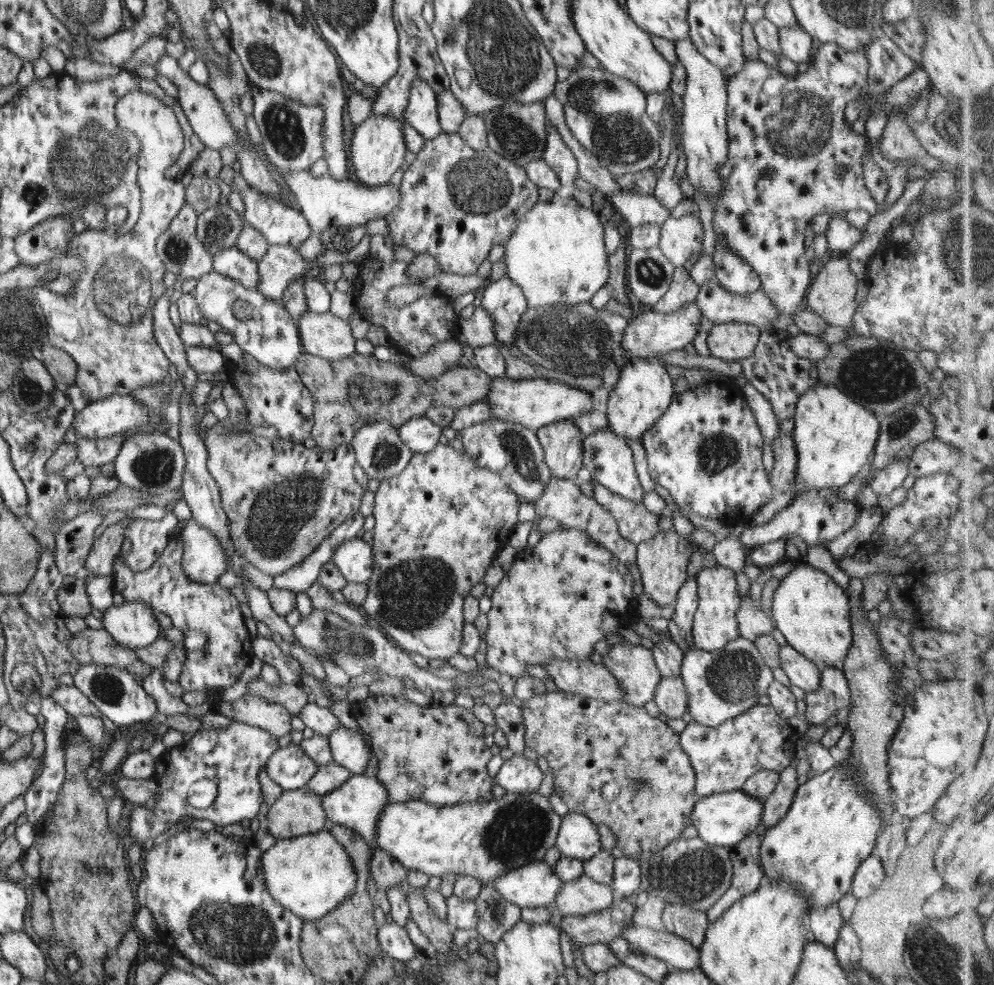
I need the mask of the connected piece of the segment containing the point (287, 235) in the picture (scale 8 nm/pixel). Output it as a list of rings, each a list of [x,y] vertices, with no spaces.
[[[248,187],[243,195],[245,223],[260,232],[268,245],[300,247],[310,238],[311,226],[300,210],[283,205],[276,197]]]

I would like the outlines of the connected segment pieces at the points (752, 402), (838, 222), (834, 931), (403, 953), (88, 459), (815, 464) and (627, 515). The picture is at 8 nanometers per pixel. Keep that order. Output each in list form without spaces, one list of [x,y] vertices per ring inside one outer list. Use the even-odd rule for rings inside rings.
[[[749,383],[741,390],[747,405],[752,409],[757,420],[757,425],[760,427],[761,433],[767,439],[774,440],[781,429],[778,427],[778,421],[773,413],[770,403],[762,394],[758,393]]]
[[[832,215],[825,233],[828,250],[834,254],[849,252],[855,244],[861,242],[865,229],[852,227],[843,215]]]
[[[837,902],[813,908],[810,912],[810,930],[816,943],[834,947],[840,929],[843,927],[842,916]]]
[[[392,921],[378,931],[378,940],[384,954],[405,962],[417,956],[417,946],[412,943],[404,927]]]
[[[122,433],[118,436],[89,439],[78,438],[77,460],[85,466],[103,466],[109,462],[116,462],[117,454],[121,449]]]
[[[816,383],[812,388],[808,388],[799,400],[796,401],[794,419],[794,444],[797,450],[797,475],[795,486],[786,492],[774,493],[771,501],[759,508],[753,516],[752,523],[762,525],[770,522],[778,511],[786,508],[797,497],[800,491],[806,489],[836,489],[839,490],[848,484],[858,472],[862,470],[864,464],[871,460],[879,435],[879,422],[872,411],[868,411],[865,406],[857,403],[854,399],[848,398],[846,394],[834,386],[824,386]]]
[[[594,478],[591,483],[594,486],[594,500],[611,512],[616,520],[618,532],[626,540],[639,545],[652,539],[661,531],[658,527],[659,514],[650,512],[646,507],[641,507],[640,504],[613,493]]]

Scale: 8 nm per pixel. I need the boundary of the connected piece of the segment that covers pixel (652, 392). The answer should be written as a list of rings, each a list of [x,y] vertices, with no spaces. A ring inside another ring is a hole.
[[[634,359],[620,371],[620,379],[610,392],[607,402],[607,419],[609,430],[620,438],[640,438],[669,407],[674,396],[672,378],[660,360]]]

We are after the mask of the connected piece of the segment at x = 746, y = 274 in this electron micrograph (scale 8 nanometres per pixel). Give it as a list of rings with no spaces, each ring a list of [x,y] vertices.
[[[715,244],[713,256],[715,279],[728,292],[736,295],[750,295],[761,290],[760,278],[748,262],[728,250],[724,244]]]

